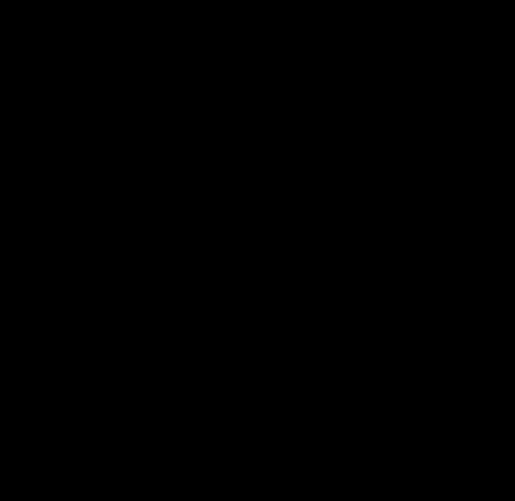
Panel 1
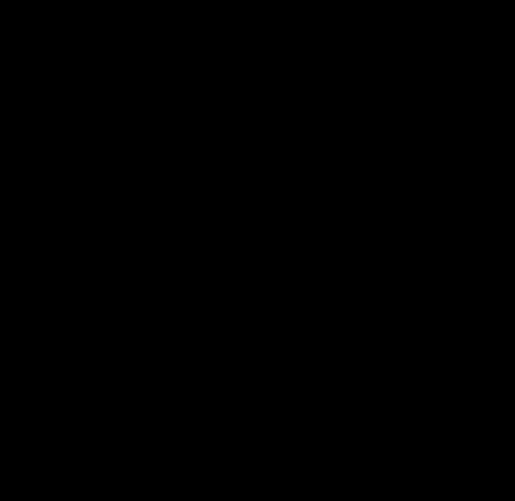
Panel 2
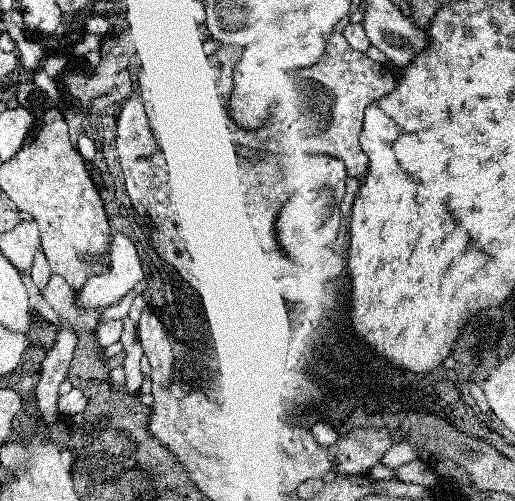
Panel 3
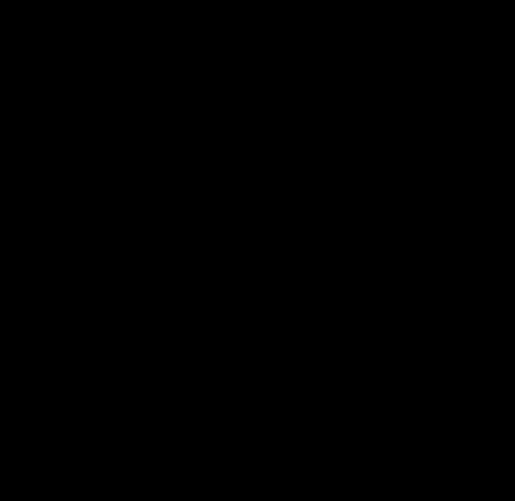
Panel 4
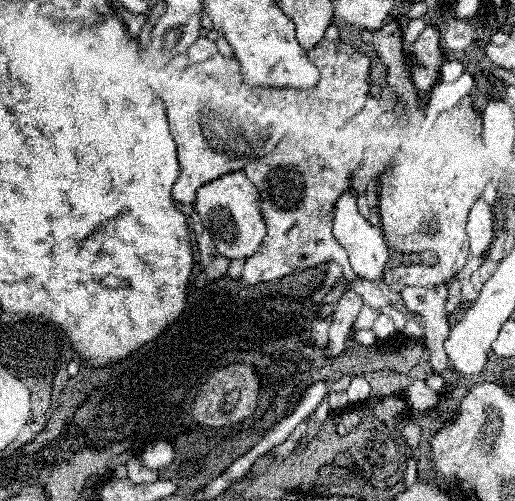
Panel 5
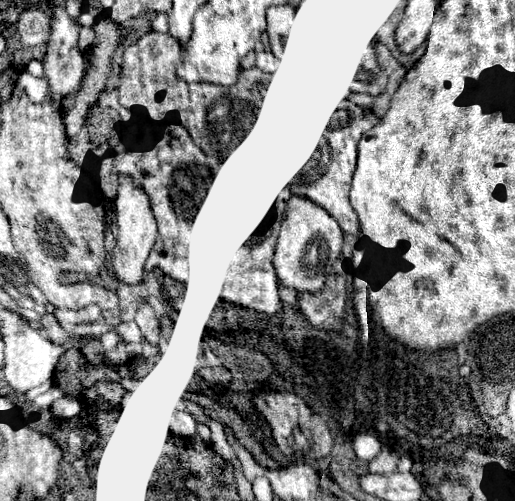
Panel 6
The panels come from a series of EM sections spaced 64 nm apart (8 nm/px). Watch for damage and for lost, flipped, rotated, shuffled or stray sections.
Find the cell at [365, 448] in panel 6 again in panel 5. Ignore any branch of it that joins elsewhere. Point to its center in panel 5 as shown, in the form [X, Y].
[159, 455]

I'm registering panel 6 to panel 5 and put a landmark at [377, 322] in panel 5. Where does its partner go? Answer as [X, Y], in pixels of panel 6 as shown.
[120, 337]

